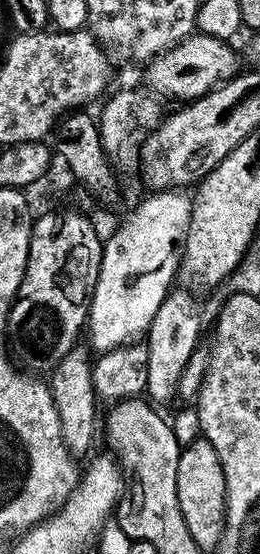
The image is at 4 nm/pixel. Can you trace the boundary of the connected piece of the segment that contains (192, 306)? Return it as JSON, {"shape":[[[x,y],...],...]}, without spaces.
{"shape":[[[181,288],[171,290],[169,296],[164,300],[160,312],[156,312],[156,320],[151,324],[148,335],[150,352],[146,394],[151,403],[162,407],[178,398],[180,380],[184,380],[184,370],[188,368],[188,360],[192,360],[192,356],[200,348],[201,342],[198,341],[201,338],[201,304],[186,290],[181,290]]]}

